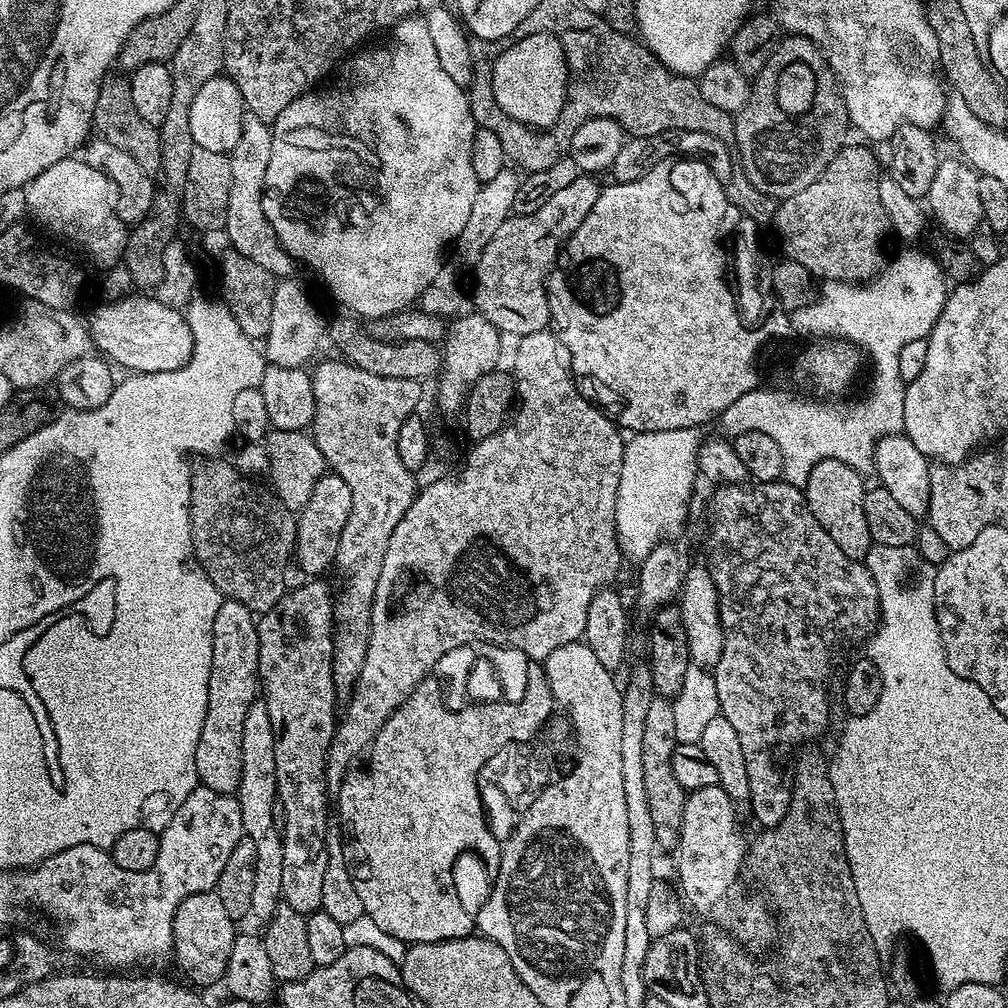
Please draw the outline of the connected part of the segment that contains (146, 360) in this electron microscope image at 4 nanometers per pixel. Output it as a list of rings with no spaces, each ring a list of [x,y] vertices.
[[[129,294],[101,305],[90,319],[92,342],[113,365],[121,364],[129,368],[129,373],[139,374],[174,371],[188,364],[192,357],[192,331],[181,309],[162,306],[152,294]]]

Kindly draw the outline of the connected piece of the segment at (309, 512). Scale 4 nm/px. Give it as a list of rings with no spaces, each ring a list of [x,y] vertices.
[[[326,474],[314,482],[314,490],[310,493],[310,502],[296,516],[296,550],[294,553],[295,563],[300,563],[300,568],[308,578],[320,578],[324,571],[331,569],[336,562],[338,554],[338,542],[342,538],[342,530],[346,530],[346,518],[350,518],[350,486],[342,482],[342,478],[335,474]]]

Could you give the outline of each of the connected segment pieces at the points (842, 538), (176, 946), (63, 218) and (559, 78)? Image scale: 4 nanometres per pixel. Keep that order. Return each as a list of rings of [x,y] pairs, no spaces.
[[[823,460],[810,470],[810,478],[802,489],[808,509],[815,514],[822,530],[834,538],[834,543],[846,558],[863,561],[864,555],[872,548],[870,526],[866,526],[864,494],[866,483],[859,471],[851,468],[844,461]]]
[[[214,890],[190,894],[178,906],[174,914],[172,952],[176,956],[177,966],[193,980],[193,985],[219,985],[223,981],[224,971],[230,962],[230,950],[234,950],[238,935],[236,928],[237,921],[232,920],[230,914],[226,914],[226,906],[222,906],[222,898],[218,898]]]
[[[69,158],[54,162],[38,179],[27,185],[28,212],[36,215],[46,227],[68,240],[73,240],[80,248],[85,248],[96,260],[116,262],[123,257],[124,243],[128,241],[129,229],[116,209],[116,187],[112,179],[102,170],[90,166],[83,158]]]
[[[548,32],[525,33],[522,39],[510,45],[493,59],[491,90],[493,103],[496,103],[510,118],[518,120],[531,128],[553,127],[561,114],[567,96],[568,65],[564,51],[556,36]]]

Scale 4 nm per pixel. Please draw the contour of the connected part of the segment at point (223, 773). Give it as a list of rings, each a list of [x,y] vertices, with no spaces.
[[[227,598],[221,599],[218,614],[214,614],[206,718],[202,722],[202,734],[198,734],[194,766],[197,781],[215,792],[235,793],[242,778],[242,728],[246,714],[258,700],[260,667],[257,623],[257,617],[242,606],[242,602]]]

